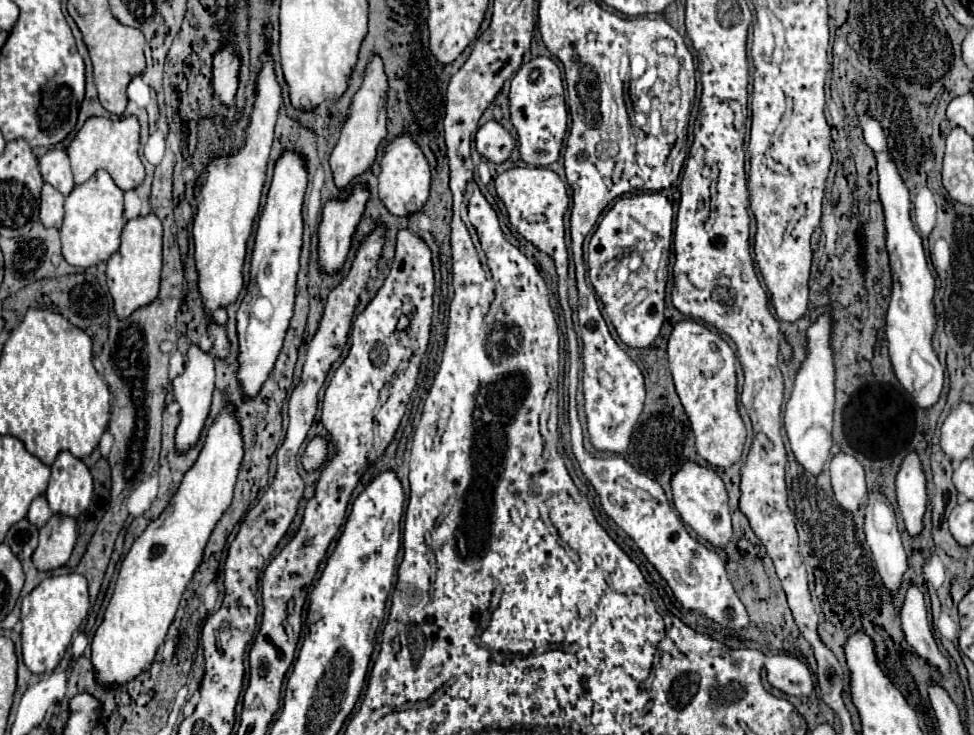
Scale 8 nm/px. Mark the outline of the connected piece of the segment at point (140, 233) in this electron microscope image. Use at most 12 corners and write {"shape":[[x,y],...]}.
{"shape":[[129,220],[107,262],[119,320],[159,294],[163,226]]}

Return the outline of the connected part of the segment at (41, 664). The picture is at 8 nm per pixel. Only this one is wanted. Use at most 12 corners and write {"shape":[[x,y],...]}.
{"shape":[[51,576],[21,602],[23,662],[51,674],[89,612],[87,580]]}

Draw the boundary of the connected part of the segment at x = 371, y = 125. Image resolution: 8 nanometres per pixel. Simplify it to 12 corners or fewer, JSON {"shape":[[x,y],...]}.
{"shape":[[371,54],[329,164],[345,188],[385,140],[387,74]]}

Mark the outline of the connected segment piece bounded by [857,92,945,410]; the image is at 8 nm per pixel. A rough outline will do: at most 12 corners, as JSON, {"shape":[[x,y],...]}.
{"shape":[[859,92],[875,150],[893,274],[889,356],[917,406],[937,404],[935,280],[911,222],[909,190]]}

